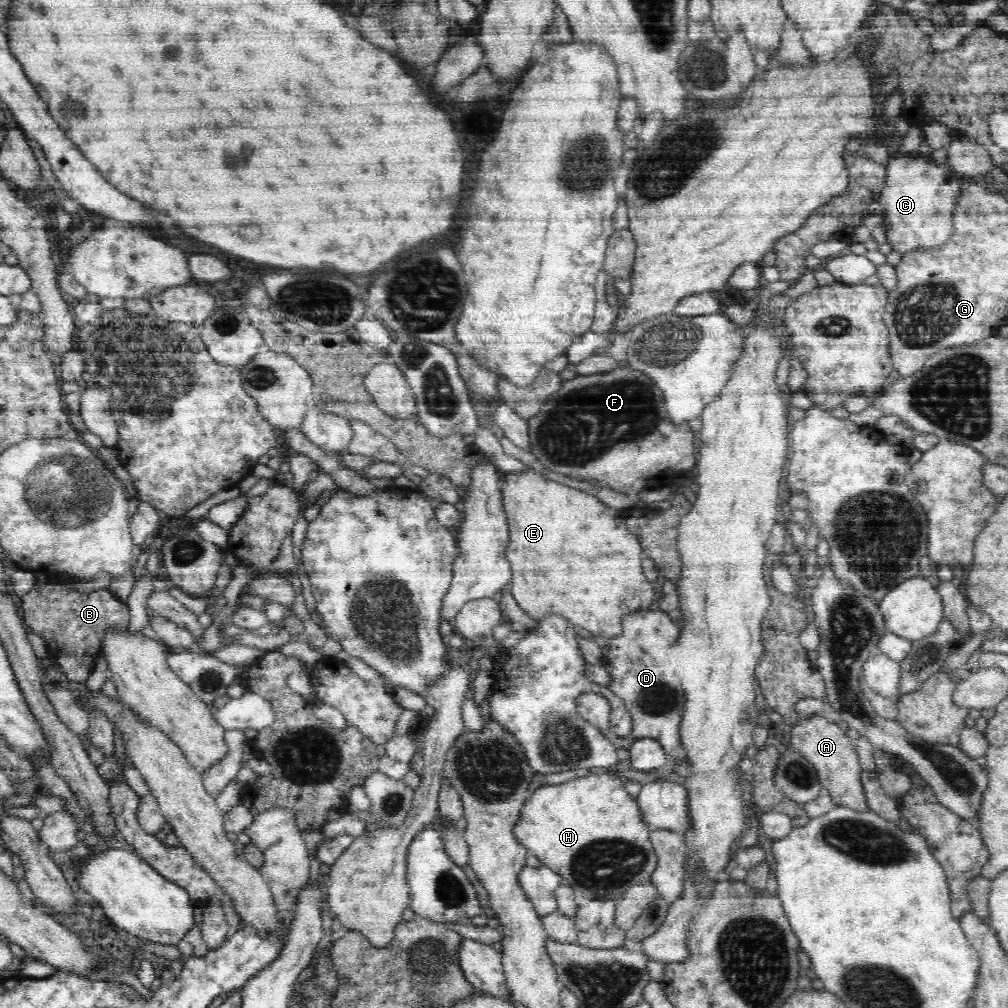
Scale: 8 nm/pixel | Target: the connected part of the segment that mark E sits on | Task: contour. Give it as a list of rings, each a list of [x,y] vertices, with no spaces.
[[[525,466],[525,472],[518,475],[504,475],[503,478],[503,504],[507,521],[510,528],[510,542],[507,545],[506,556],[507,560],[511,564],[512,578],[511,578],[511,590],[512,596],[516,601],[516,604],[530,616],[535,618],[543,616],[548,613],[546,608],[558,608],[558,612],[566,612],[564,617],[570,616],[570,621],[583,632],[583,634],[591,636],[600,636],[606,640],[620,636],[622,632],[622,619],[630,613],[635,613],[642,610],[648,610],[654,600],[654,591],[652,583],[646,579],[646,576],[642,572],[641,560],[644,557],[642,554],[643,547],[639,542],[639,539],[631,532],[625,522],[623,511],[613,510],[606,507],[602,502],[596,499],[594,496],[589,496],[584,492],[569,488],[565,484],[558,484],[553,480],[546,479],[544,476],[537,474],[531,470],[528,466]]]

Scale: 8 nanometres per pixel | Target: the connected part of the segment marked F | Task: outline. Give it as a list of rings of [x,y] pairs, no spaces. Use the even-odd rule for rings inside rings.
[[[618,366],[605,373],[594,373],[591,375],[578,375],[577,377],[565,380],[561,387],[550,395],[535,417],[527,419],[528,436],[530,441],[529,451],[538,459],[538,462],[548,470],[562,474],[574,480],[581,480],[587,483],[600,483],[620,494],[639,494],[647,488],[647,480],[658,477],[666,470],[690,471],[696,463],[696,434],[690,429],[688,422],[680,421],[674,423],[670,419],[658,391],[657,384],[644,372],[632,369],[630,366]]]

